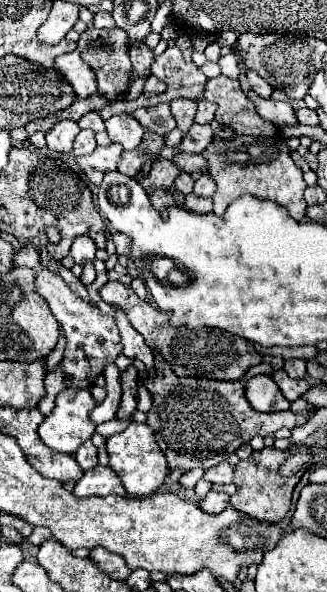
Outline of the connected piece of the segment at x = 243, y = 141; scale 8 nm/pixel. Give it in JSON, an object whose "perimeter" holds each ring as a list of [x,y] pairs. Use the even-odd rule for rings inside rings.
{"perimeter":[[[216,136],[204,150],[204,156],[208,160],[208,174],[216,182],[216,192],[212,196],[214,214],[222,216],[230,202],[244,194],[252,194],[284,206],[298,222],[306,216],[306,202],[302,198],[306,182],[302,180],[302,170],[290,158],[290,150],[284,140],[262,136],[234,136],[226,140]]]}

